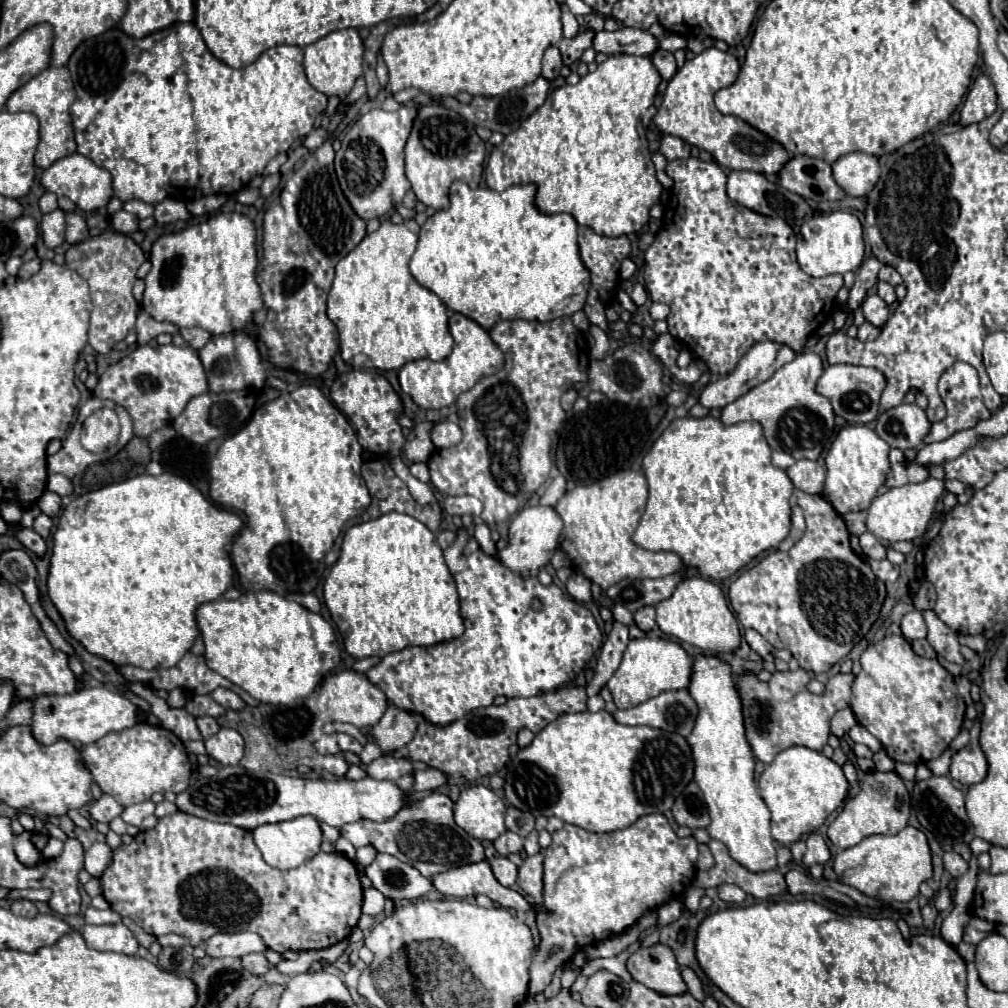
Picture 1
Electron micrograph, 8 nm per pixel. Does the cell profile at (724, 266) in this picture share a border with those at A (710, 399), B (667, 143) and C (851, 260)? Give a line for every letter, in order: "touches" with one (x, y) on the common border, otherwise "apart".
A: touches (752, 346)
B: touches (679, 159)
C: touches (800, 265)

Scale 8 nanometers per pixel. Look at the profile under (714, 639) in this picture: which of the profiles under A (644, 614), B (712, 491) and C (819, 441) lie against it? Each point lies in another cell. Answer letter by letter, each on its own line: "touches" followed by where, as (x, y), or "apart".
A: touches (655, 620)
B: touches (710, 579)
C: apart

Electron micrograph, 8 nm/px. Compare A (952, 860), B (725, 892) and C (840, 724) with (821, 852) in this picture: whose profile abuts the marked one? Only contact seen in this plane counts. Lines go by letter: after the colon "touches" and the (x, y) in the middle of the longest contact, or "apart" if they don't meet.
A: apart
B: apart
C: apart

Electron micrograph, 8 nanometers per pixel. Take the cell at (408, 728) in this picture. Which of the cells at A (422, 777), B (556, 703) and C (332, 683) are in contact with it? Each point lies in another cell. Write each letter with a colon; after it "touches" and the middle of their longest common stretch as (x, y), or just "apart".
A: apart
B: touches (414, 733)
C: touches (381, 716)

